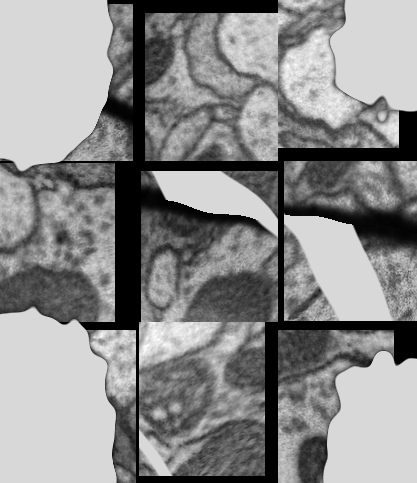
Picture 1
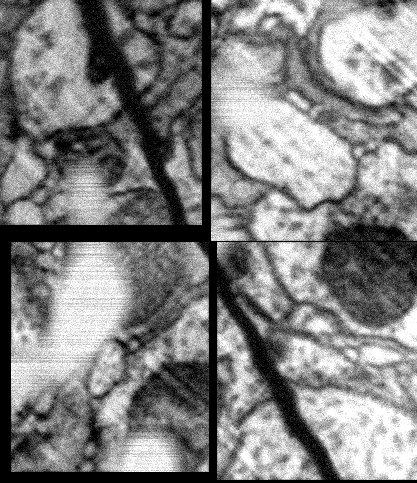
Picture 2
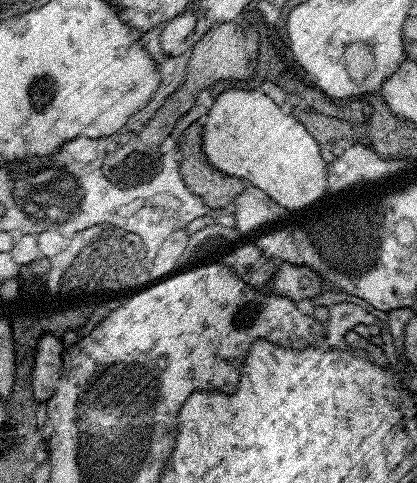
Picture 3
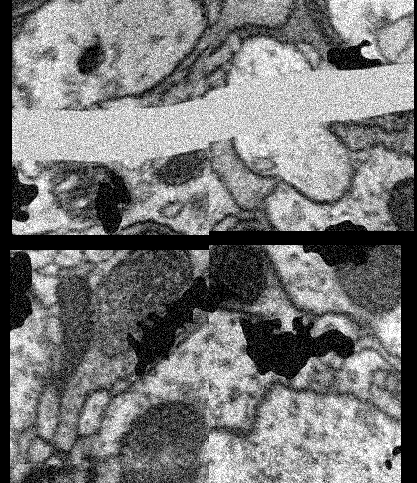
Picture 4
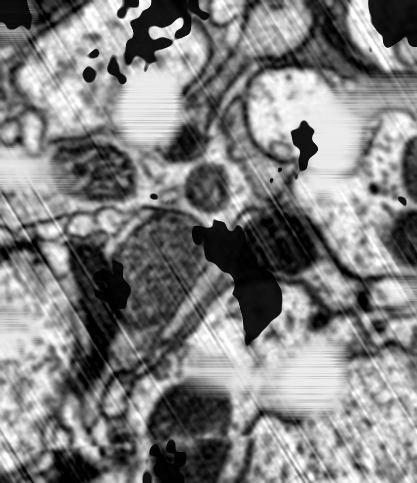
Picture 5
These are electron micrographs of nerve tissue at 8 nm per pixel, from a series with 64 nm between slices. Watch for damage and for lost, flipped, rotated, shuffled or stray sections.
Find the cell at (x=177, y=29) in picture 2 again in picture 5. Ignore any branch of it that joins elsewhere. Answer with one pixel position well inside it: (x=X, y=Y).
(x=233, y=1)

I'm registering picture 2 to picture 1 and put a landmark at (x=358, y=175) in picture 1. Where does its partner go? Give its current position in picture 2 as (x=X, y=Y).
(x=237, y=284)

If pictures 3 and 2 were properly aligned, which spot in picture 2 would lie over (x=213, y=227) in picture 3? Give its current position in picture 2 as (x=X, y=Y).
(x=230, y=228)

